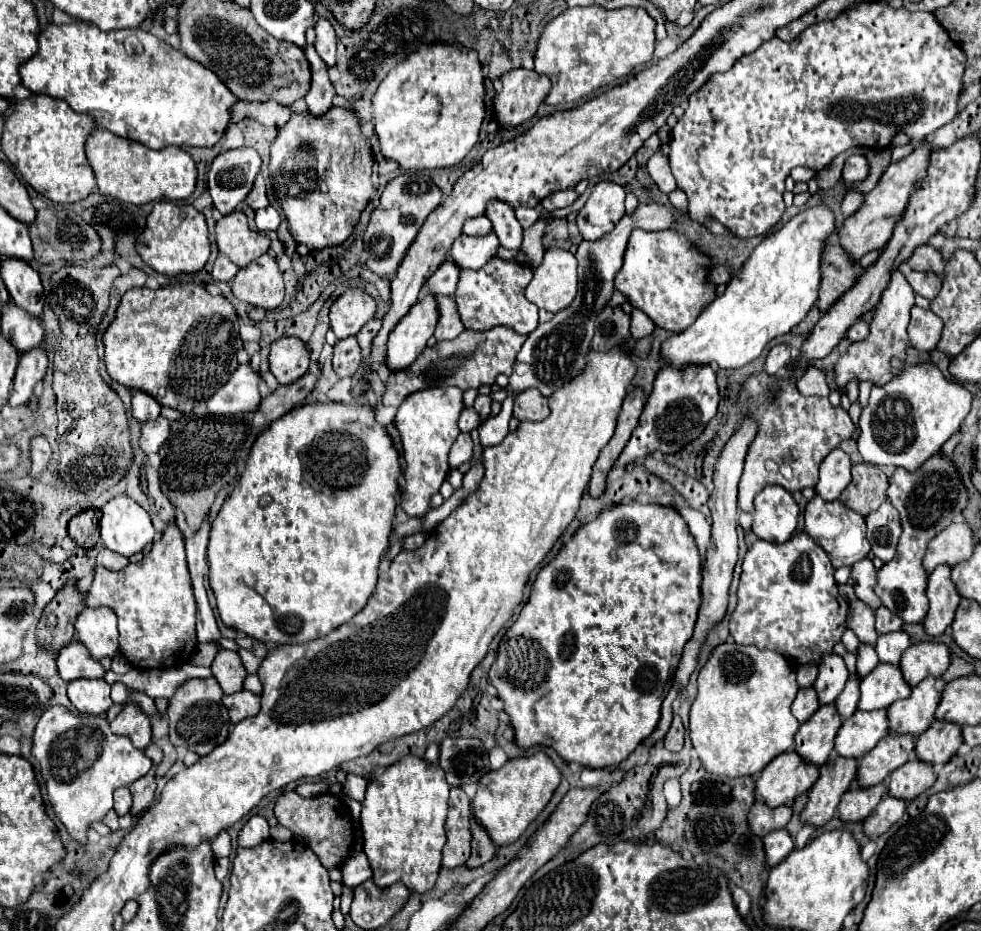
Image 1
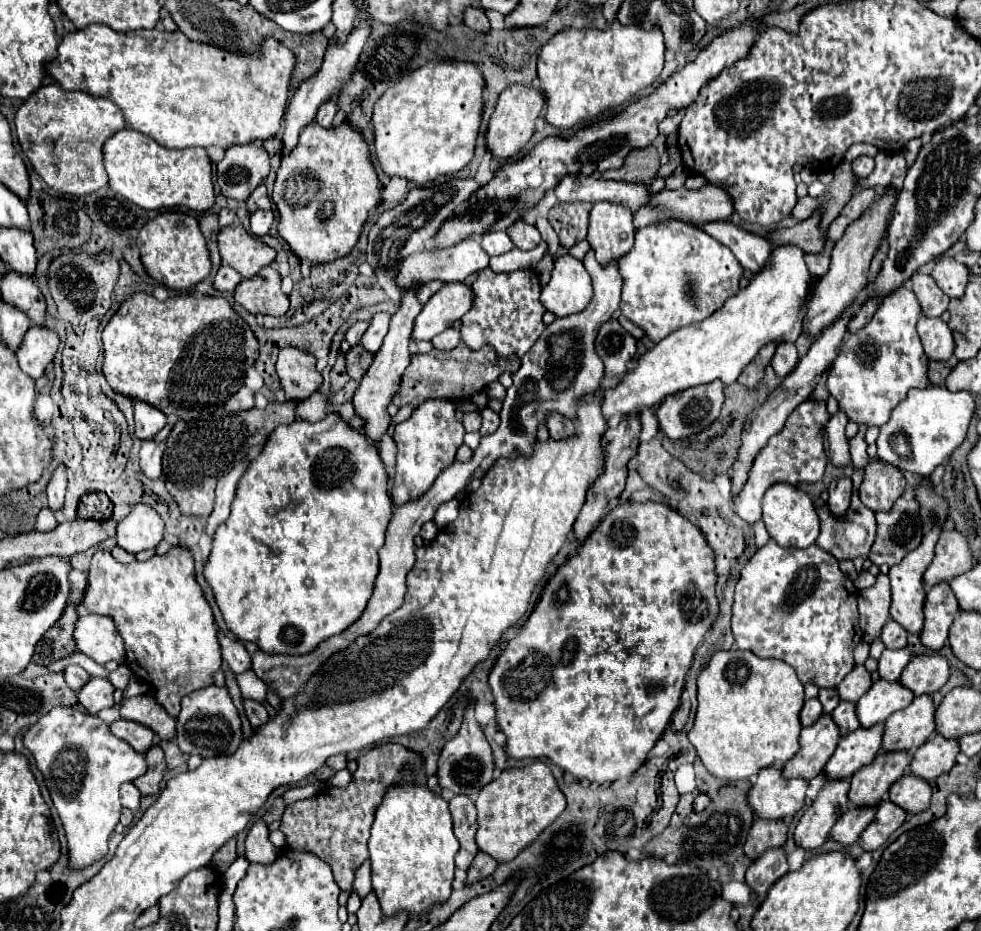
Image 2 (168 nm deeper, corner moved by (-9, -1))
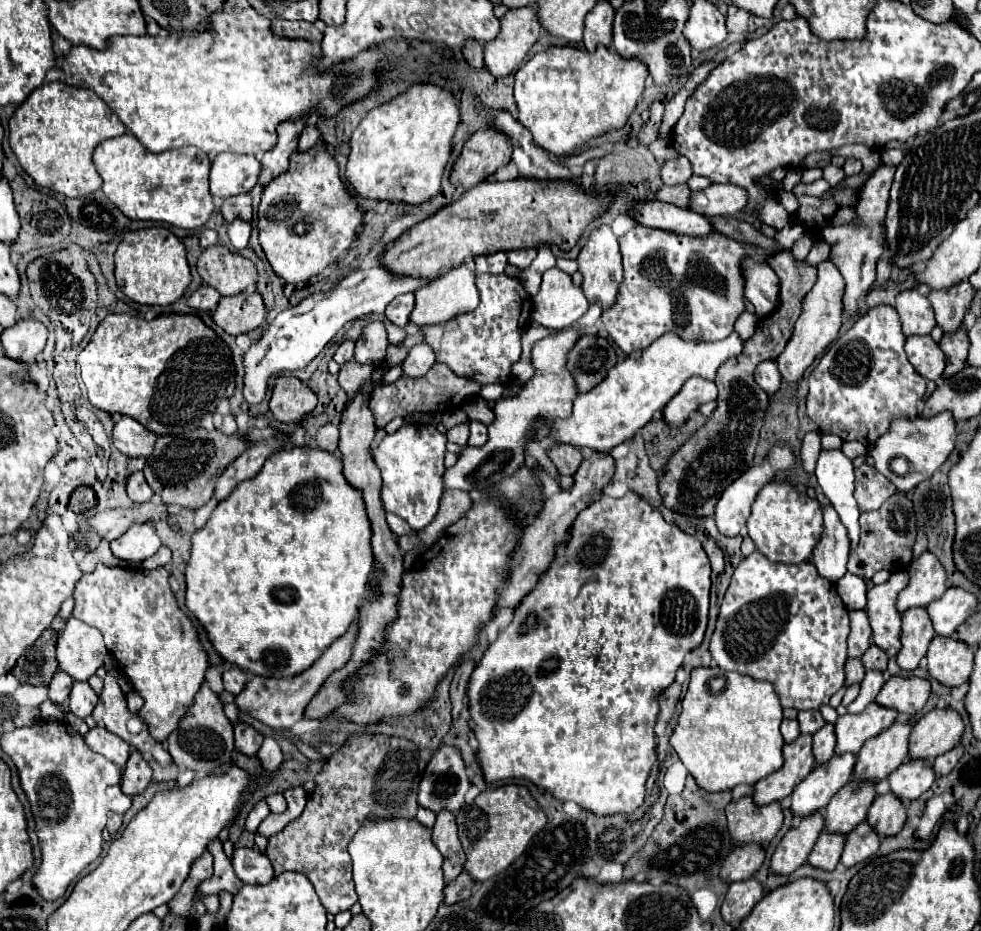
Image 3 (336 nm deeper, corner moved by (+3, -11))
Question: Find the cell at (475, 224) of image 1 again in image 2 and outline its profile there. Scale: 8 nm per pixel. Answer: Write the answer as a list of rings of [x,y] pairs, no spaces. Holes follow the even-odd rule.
[[[490,230],[486,234],[482,234],[482,248],[490,254],[490,256],[498,256],[498,254],[504,254],[508,252],[514,244],[510,242],[508,234],[506,232],[496,232],[496,230]]]

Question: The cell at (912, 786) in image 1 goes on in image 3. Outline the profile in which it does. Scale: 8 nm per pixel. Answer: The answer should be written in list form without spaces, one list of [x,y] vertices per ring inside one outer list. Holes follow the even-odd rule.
[[[888,792],[884,796],[874,798],[866,820],[880,836],[894,836],[902,830],[906,822],[906,806],[894,794]]]

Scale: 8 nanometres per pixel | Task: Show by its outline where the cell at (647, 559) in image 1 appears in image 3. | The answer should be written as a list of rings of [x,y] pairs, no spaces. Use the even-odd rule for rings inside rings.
[[[632,490],[624,498],[602,498],[594,500],[584,508],[570,526],[570,540],[556,548],[550,568],[542,574],[538,584],[524,596],[514,610],[512,622],[498,632],[498,638],[486,648],[484,658],[474,668],[468,682],[468,710],[474,722],[474,736],[478,740],[478,762],[486,782],[504,778],[526,778],[538,788],[552,792],[558,800],[576,802],[582,810],[596,816],[610,816],[620,812],[634,812],[646,796],[646,780],[656,762],[656,734],[654,724],[658,716],[658,696],[674,682],[676,670],[682,666],[684,656],[700,646],[706,620],[708,620],[708,598],[710,598],[710,562],[698,542],[698,538],[682,532],[676,524],[666,522],[658,510],[654,510],[642,496]]]

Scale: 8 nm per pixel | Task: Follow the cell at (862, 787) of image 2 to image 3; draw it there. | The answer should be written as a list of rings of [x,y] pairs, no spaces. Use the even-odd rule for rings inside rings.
[[[848,782],[824,810],[824,832],[850,834],[850,830],[854,830],[860,822],[866,820],[874,796],[874,784]]]

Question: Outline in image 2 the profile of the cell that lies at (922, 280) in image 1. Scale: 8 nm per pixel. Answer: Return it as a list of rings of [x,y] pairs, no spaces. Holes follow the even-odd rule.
[[[916,272],[912,276],[912,292],[916,294],[916,298],[920,302],[924,316],[938,318],[948,308],[950,298],[938,288],[938,284],[934,282],[934,278],[930,274]]]

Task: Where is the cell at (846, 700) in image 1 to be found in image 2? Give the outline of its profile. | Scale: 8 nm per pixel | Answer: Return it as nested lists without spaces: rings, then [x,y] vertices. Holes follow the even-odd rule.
[[[842,700],[842,702],[836,706],[836,710],[832,712],[832,718],[834,718],[834,722],[840,726],[842,736],[848,734],[848,732],[852,732],[852,730],[856,730],[856,728],[860,726],[858,716],[856,716],[856,704],[854,704],[854,702],[844,702],[844,700]]]

